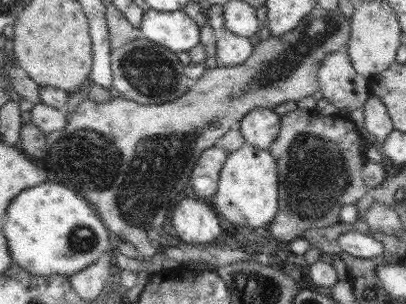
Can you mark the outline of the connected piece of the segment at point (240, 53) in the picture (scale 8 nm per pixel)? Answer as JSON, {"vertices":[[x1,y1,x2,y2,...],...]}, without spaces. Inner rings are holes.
{"vertices":[[229,29,217,34,217,57,223,62,223,67,240,65,252,55,254,46,247,37,240,37]]}

